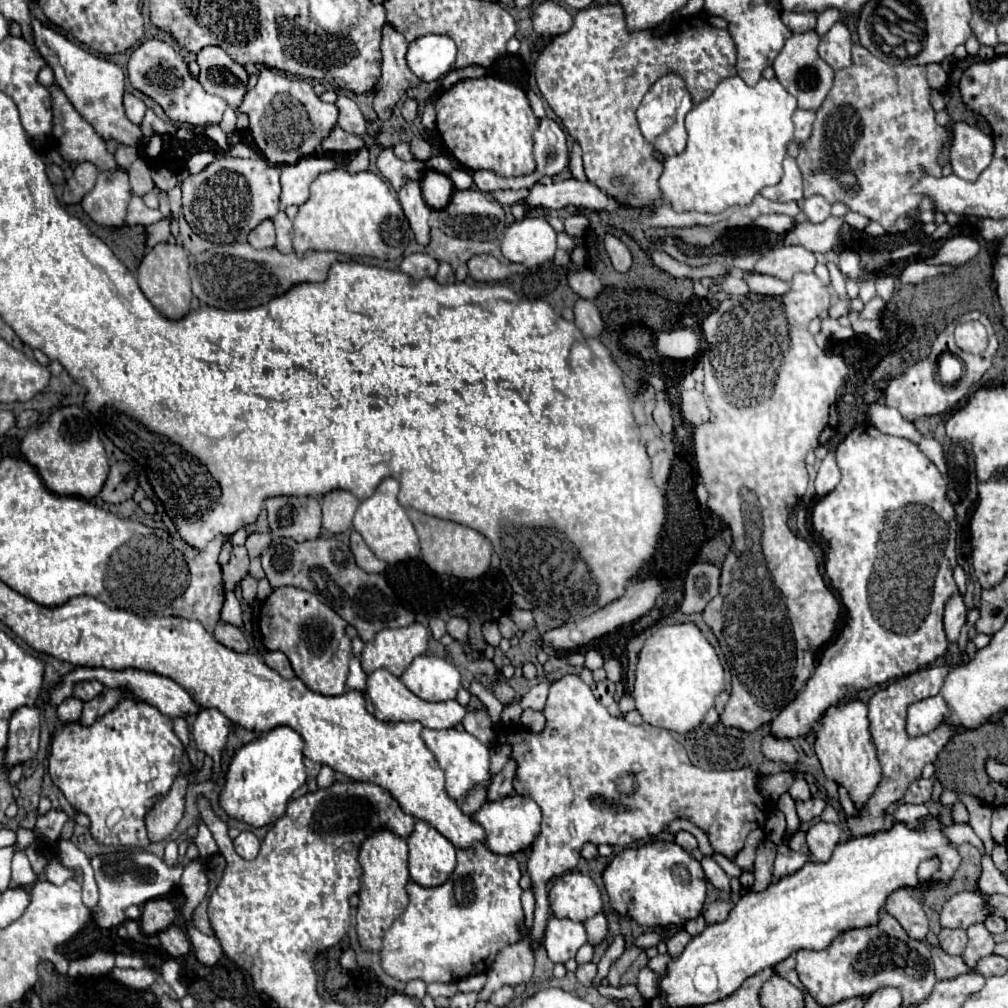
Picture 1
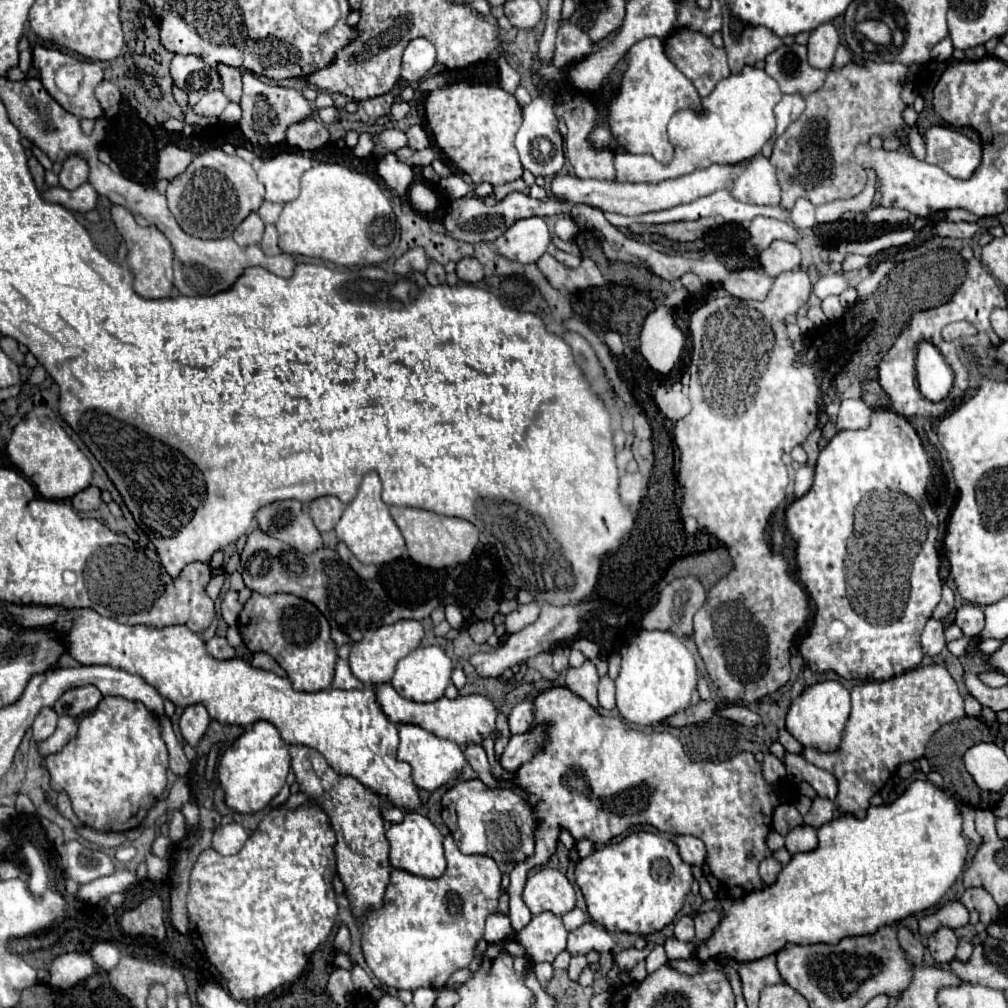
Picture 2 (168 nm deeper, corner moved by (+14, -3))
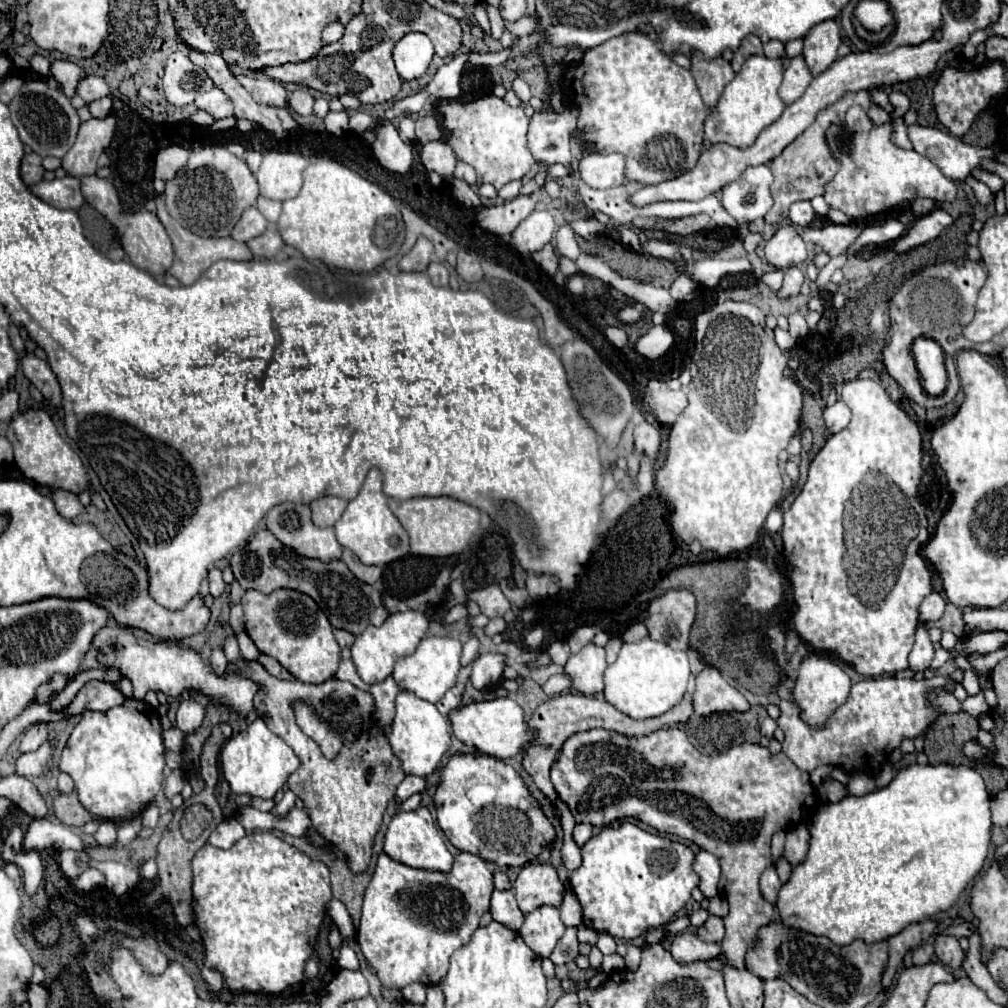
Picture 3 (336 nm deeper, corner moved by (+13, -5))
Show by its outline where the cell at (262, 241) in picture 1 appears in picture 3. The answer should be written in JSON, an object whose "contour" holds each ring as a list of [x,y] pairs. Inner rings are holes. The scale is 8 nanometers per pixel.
{"contour":[[[248,208],[242,218],[238,220],[238,224],[234,226],[234,232],[232,232],[232,238],[238,240],[238,242],[248,242],[252,238],[258,238],[264,234],[268,222],[266,218],[256,210],[256,208]]]}

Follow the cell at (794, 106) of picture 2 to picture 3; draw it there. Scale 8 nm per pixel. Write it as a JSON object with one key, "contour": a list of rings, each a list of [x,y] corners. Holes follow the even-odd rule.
{"contour":[[[802,56],[792,58],[790,66],[784,70],[784,80],[780,86],[780,98],[784,106],[790,106],[792,102],[796,102],[804,94],[804,90],[810,86],[810,80],[812,80],[812,74],[806,68]]]}

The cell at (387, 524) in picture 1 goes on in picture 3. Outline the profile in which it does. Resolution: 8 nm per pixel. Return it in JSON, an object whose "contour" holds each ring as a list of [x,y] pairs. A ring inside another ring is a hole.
{"contour":[[[372,468],[366,476],[366,482],[360,490],[360,494],[348,504],[342,518],[334,526],[336,538],[344,548],[350,548],[362,564],[388,564],[392,560],[398,560],[410,552],[408,546],[408,534],[398,522],[398,518],[388,508],[388,498],[384,492],[384,474],[378,468]]]}

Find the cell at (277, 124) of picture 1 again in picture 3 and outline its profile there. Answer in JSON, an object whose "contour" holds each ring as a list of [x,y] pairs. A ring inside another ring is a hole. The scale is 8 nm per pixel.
{"contour":[[[246,74],[238,76],[238,82],[248,90],[248,94],[262,106],[288,108],[288,90],[270,78],[250,78]]]}

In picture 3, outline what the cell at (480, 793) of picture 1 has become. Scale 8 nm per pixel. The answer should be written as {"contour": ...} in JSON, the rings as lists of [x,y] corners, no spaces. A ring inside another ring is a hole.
{"contour":[[[380,854],[364,894],[356,940],[384,986],[398,990],[412,982],[434,986],[446,976],[452,952],[472,940],[482,914],[490,908],[492,892],[492,872],[488,864],[474,854],[456,854],[450,872],[416,870]]]}

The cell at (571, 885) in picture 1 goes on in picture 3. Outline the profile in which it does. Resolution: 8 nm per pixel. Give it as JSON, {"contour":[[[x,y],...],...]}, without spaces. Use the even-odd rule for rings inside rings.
{"contour":[[[526,864],[514,882],[514,894],[524,914],[538,906],[560,906],[564,900],[564,884],[550,864]]]}

